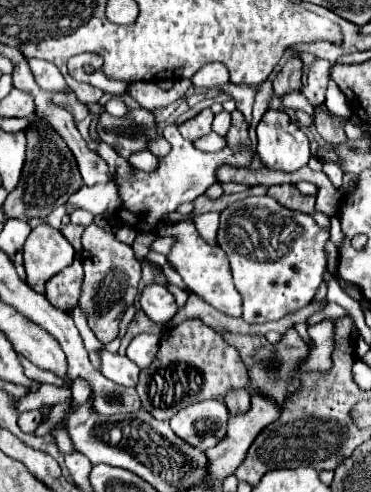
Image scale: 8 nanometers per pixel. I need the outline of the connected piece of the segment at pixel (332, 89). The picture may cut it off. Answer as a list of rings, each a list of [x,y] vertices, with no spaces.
[[[328,79],[328,89],[326,91],[325,104],[328,109],[336,116],[349,118],[353,115],[350,105],[344,94],[340,91],[339,87]]]

